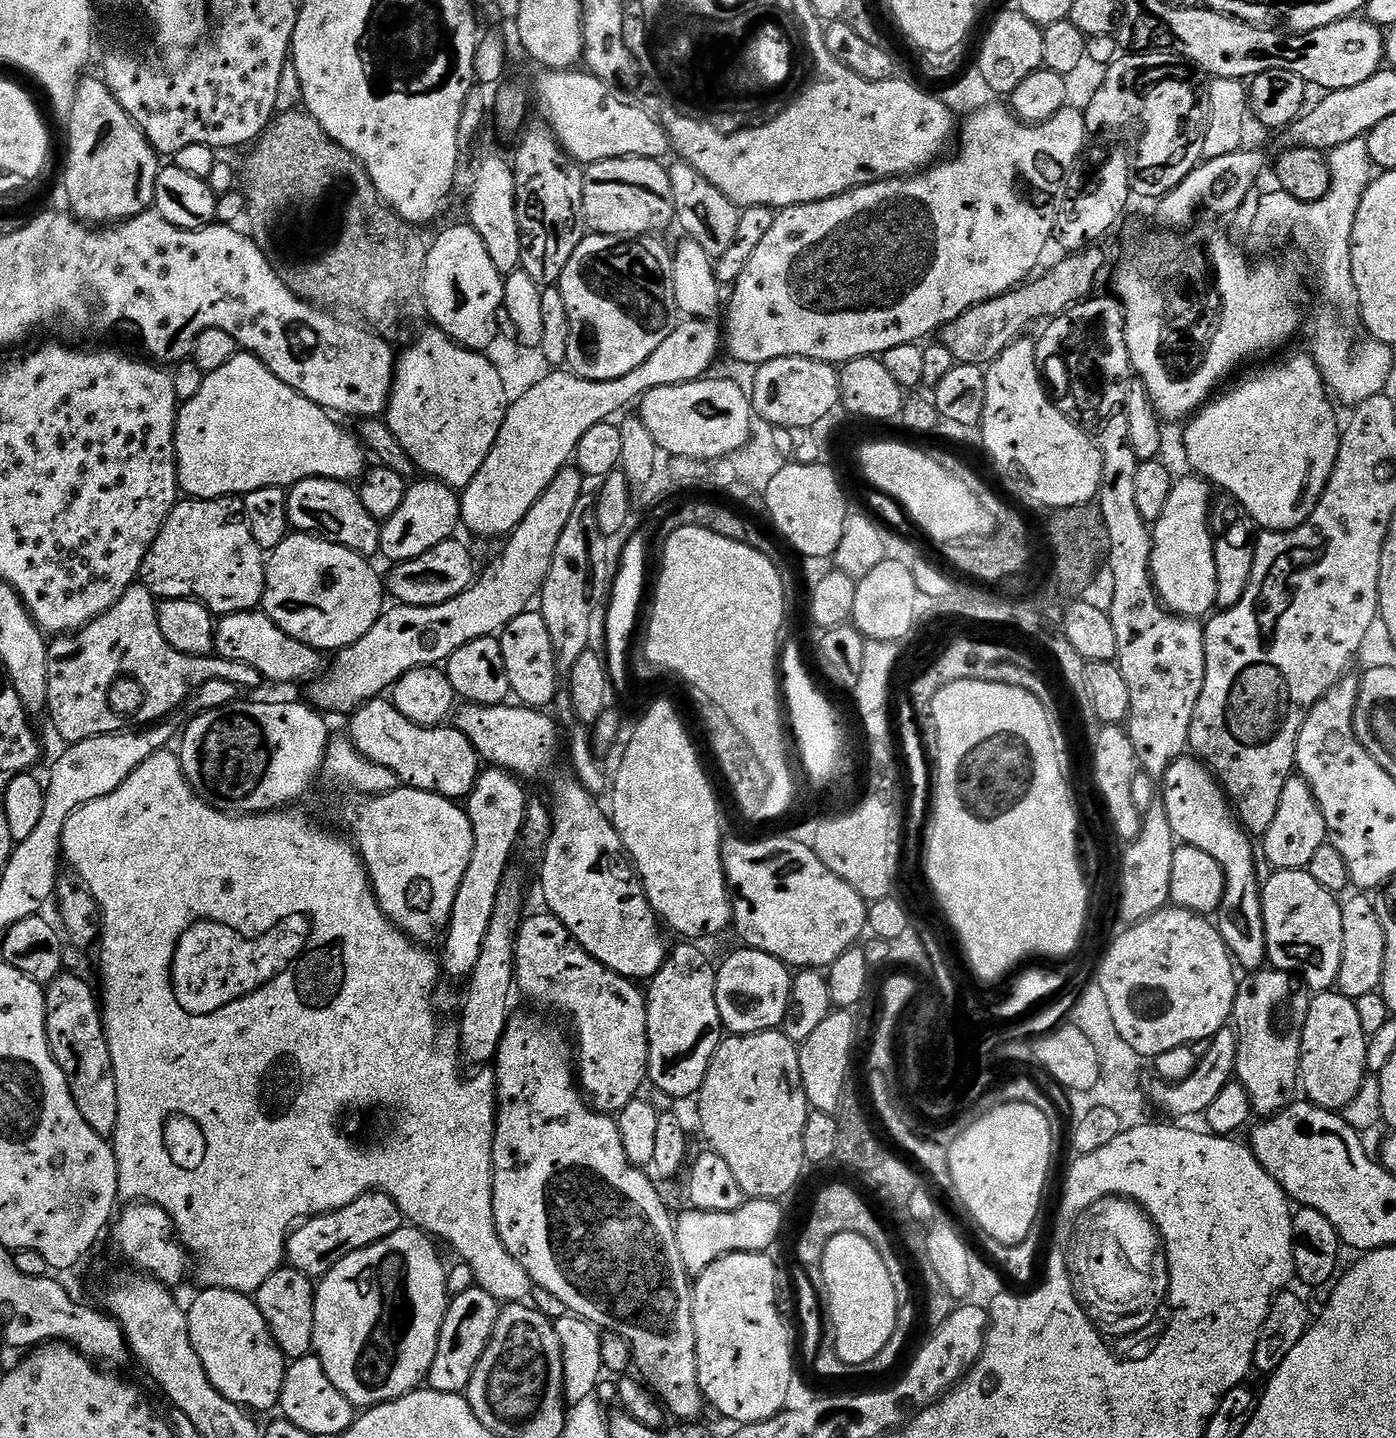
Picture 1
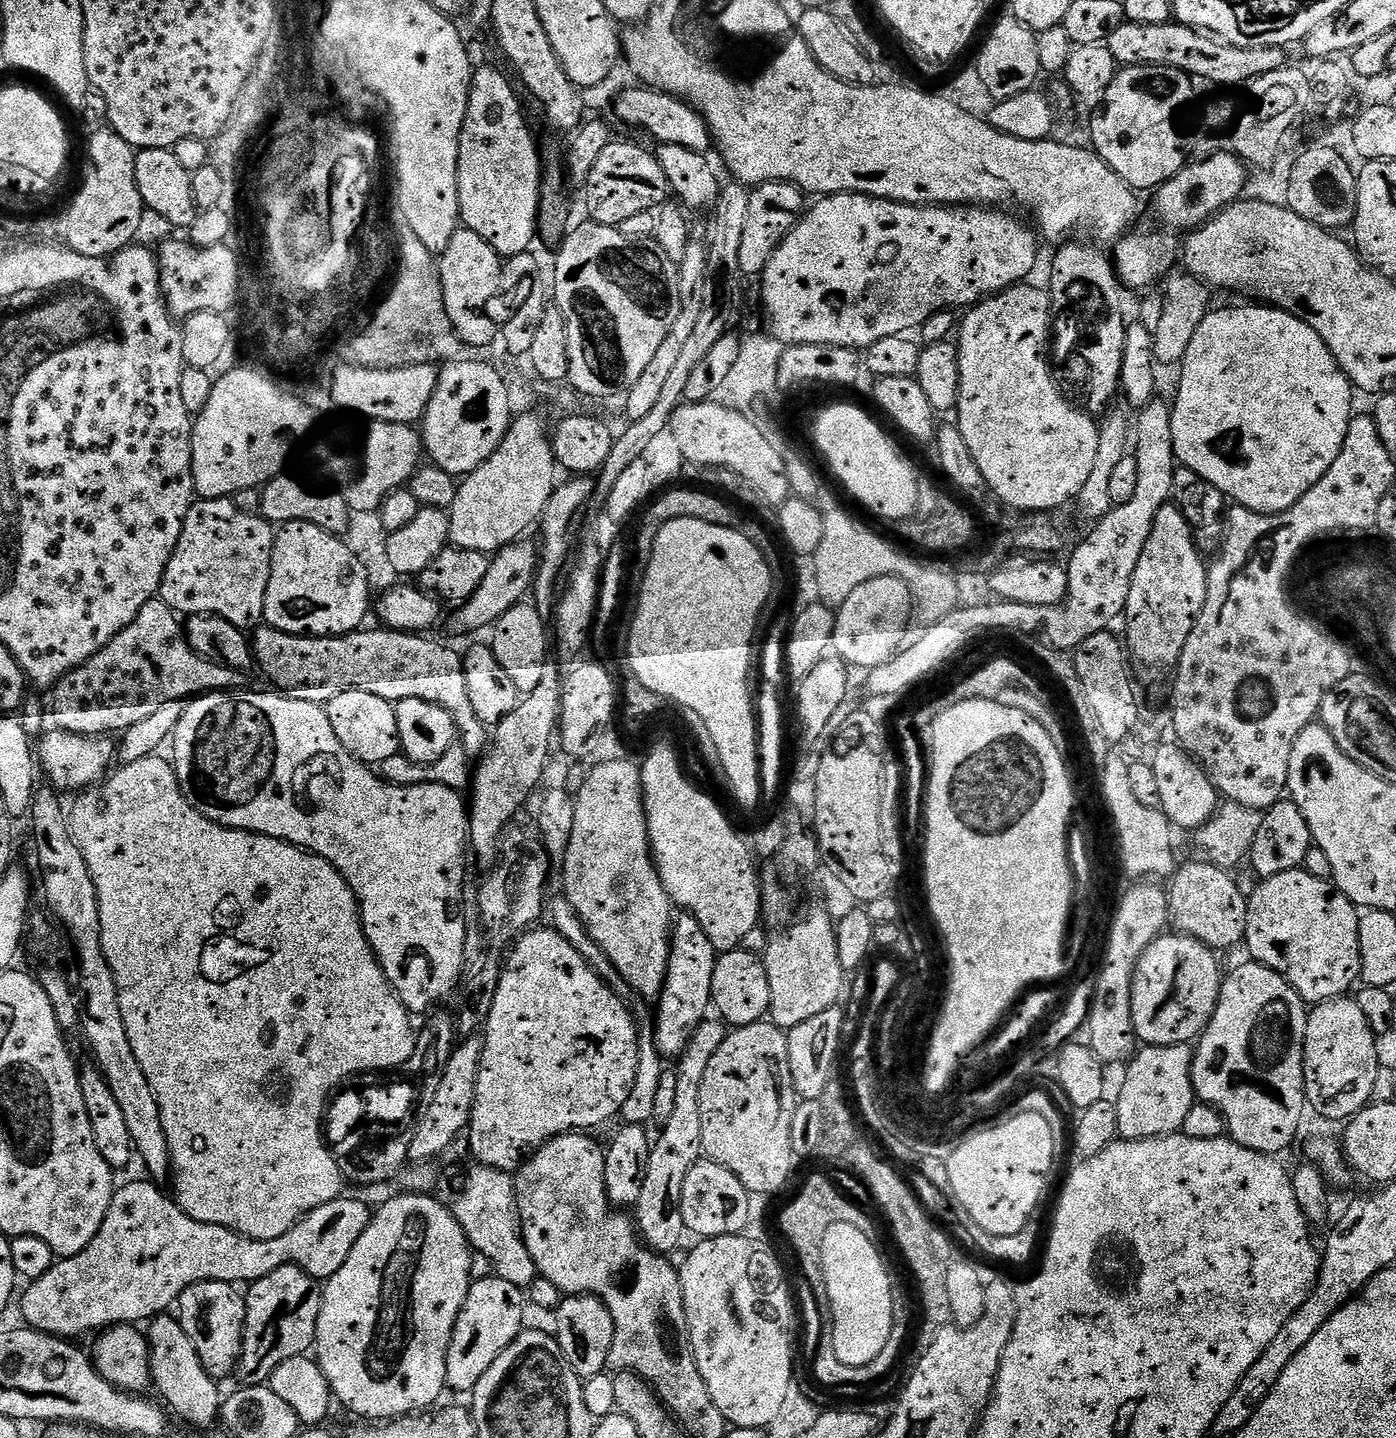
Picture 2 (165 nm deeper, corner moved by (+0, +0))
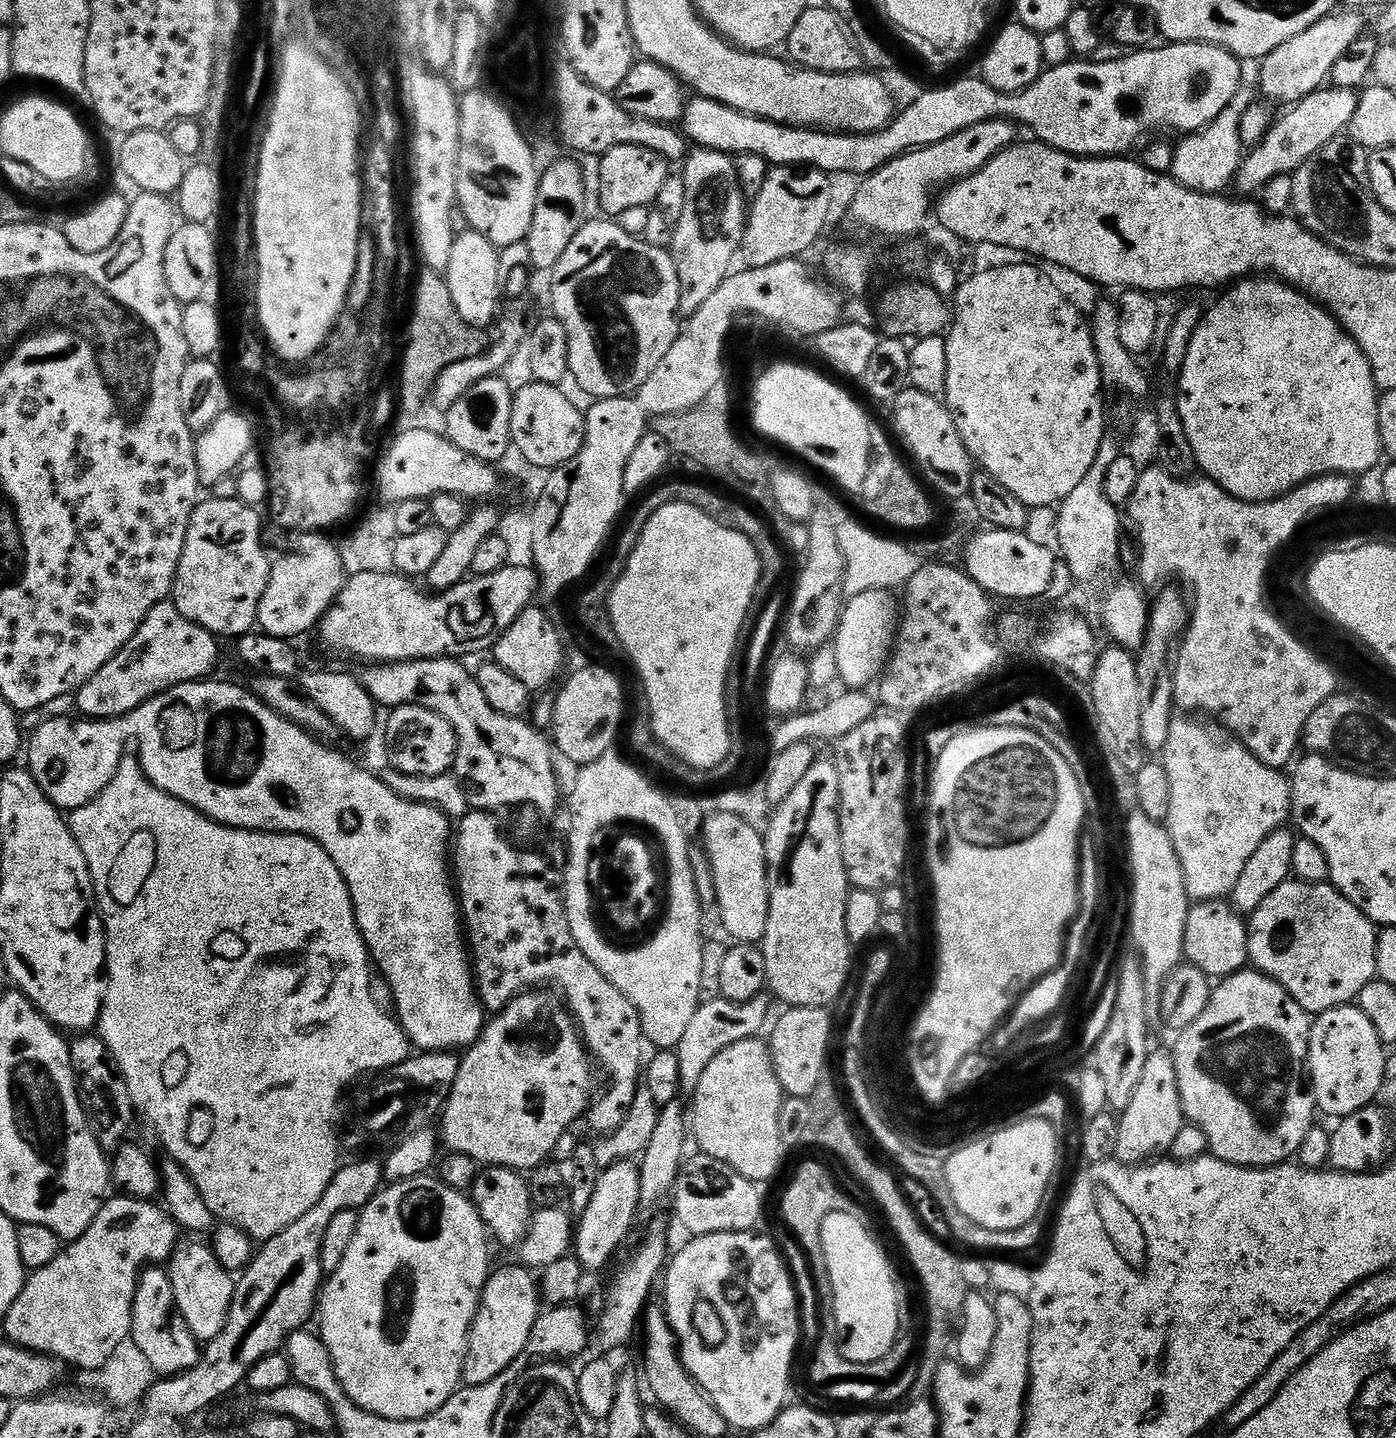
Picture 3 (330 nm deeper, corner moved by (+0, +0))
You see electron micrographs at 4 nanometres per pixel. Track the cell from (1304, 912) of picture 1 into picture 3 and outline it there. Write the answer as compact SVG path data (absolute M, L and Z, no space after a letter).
M1289 878L1258 910L1251 913L1248 925L1248 958L1251 967L1263 972L1274 982L1278 982L1309 1014L1319 1014L1351 1005L1356 995L1370 981L1377 979L1376 974L1376 937L1377 925L1373 924L1358 906L1354 906L1333 888L1331 883L1307 884Z

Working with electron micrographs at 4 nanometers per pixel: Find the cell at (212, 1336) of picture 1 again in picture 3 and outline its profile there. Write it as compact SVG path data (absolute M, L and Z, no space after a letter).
M181 1243L167 1261L168 1277L174 1286L174 1298L178 1302L178 1310L182 1318L186 1318L186 1326L196 1335L196 1339L207 1342L218 1338L226 1326L226 1318L230 1314L230 1306L234 1298L236 1280L233 1273L222 1266L215 1252L207 1243Z

